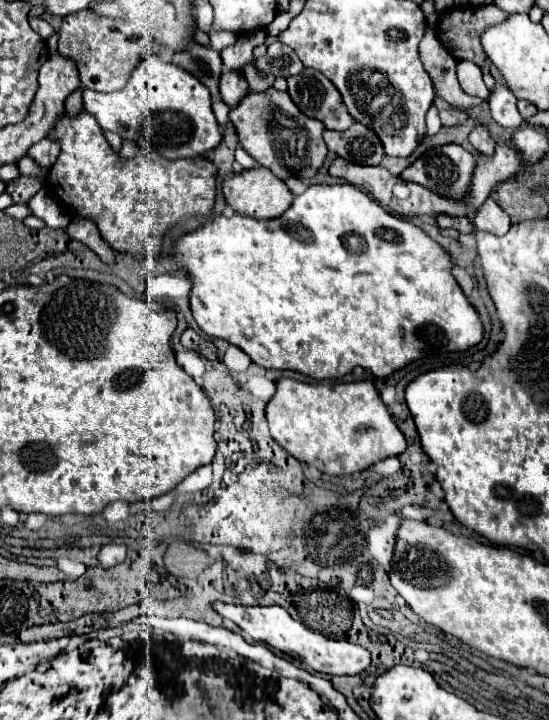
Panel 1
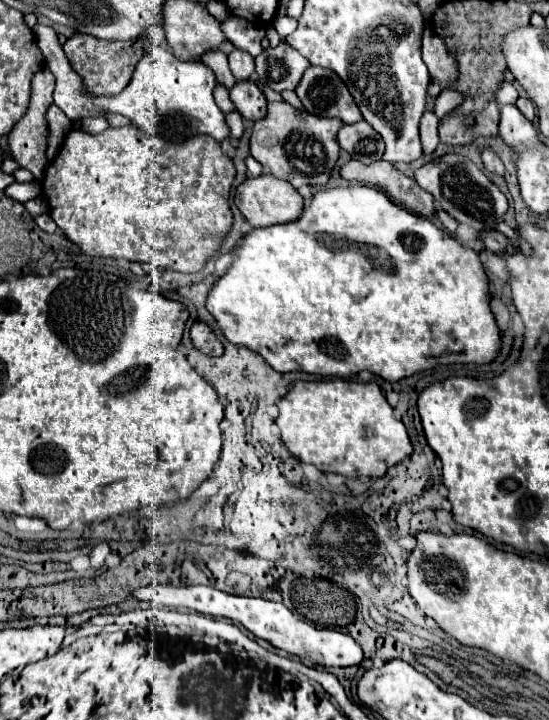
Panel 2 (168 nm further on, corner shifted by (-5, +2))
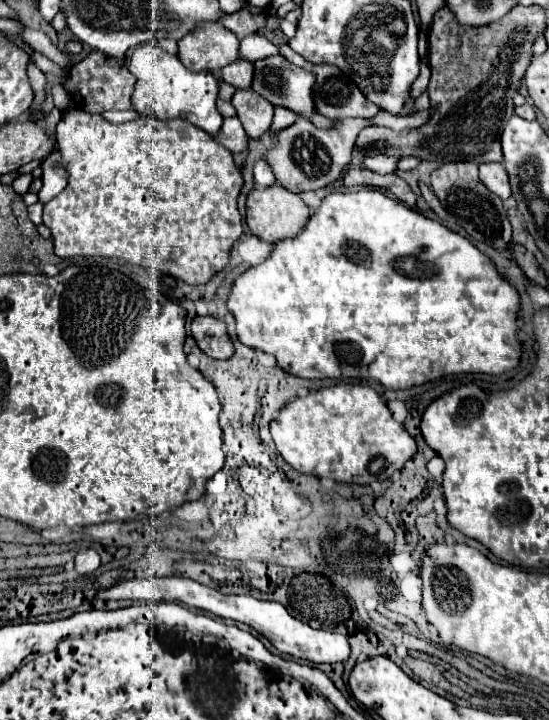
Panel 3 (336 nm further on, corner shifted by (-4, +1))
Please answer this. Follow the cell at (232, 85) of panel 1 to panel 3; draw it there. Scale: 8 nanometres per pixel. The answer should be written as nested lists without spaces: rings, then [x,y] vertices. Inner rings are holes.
[[[238,89],[232,97],[232,105],[236,109],[238,119],[244,125],[248,137],[264,135],[272,125],[272,105],[262,95],[254,93],[254,89]]]

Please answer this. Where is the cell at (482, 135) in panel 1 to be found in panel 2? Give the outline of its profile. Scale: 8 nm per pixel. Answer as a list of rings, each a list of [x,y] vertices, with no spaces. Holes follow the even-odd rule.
[[[491,148],[481,150],[481,158],[483,158],[483,166],[485,166],[491,174],[497,174],[497,176],[503,176],[503,174],[505,174],[503,162],[499,160],[499,156],[497,156]]]

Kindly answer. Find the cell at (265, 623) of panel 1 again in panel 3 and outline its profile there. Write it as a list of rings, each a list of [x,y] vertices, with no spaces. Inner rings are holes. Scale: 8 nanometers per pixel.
[[[148,577],[148,579],[132,579],[132,581],[122,581],[106,591],[98,593],[98,599],[130,599],[130,601],[144,601],[144,603],[186,603],[190,607],[208,611],[216,617],[222,619],[232,619],[244,625],[250,625],[256,629],[260,635],[264,635],[280,653],[286,653],[294,659],[306,659],[312,663],[344,663],[350,657],[350,645],[348,639],[340,633],[330,633],[322,629],[312,629],[310,625],[294,619],[284,605],[276,601],[262,601],[256,597],[248,595],[224,595],[216,589],[210,589],[206,585],[200,585],[192,579],[184,577]]]

